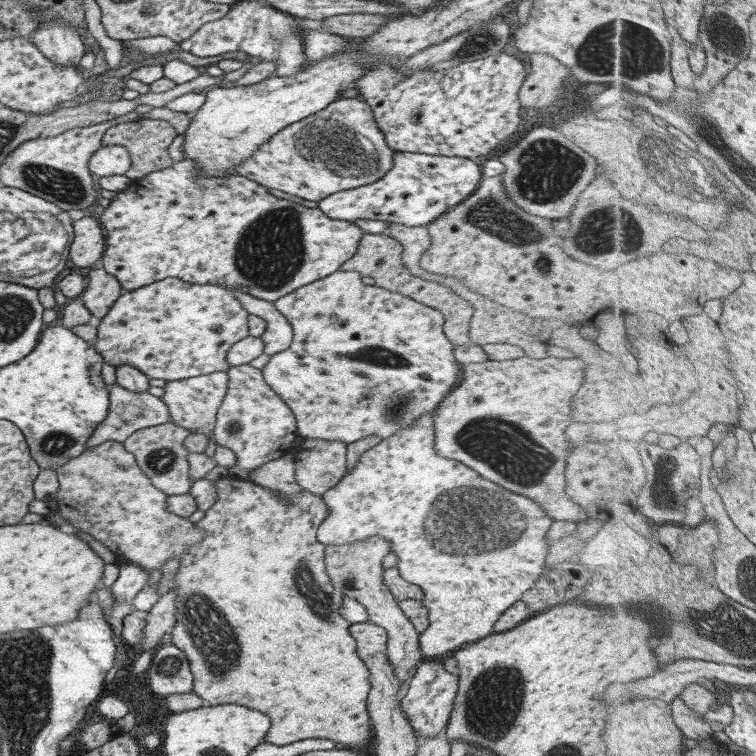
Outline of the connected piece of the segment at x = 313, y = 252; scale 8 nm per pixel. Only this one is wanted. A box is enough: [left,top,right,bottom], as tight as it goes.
[99,159,365,303]

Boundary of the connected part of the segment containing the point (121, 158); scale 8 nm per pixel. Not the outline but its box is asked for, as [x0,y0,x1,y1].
[88,145,130,177]

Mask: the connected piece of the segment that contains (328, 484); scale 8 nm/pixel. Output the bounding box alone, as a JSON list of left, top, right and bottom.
[291,439,347,496]

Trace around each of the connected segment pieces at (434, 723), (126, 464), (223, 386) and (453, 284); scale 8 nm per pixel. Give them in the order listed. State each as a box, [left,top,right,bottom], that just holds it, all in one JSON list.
[[401,659,458,738],[49,441,202,570],[161,371,228,438],[385,223,486,310]]

